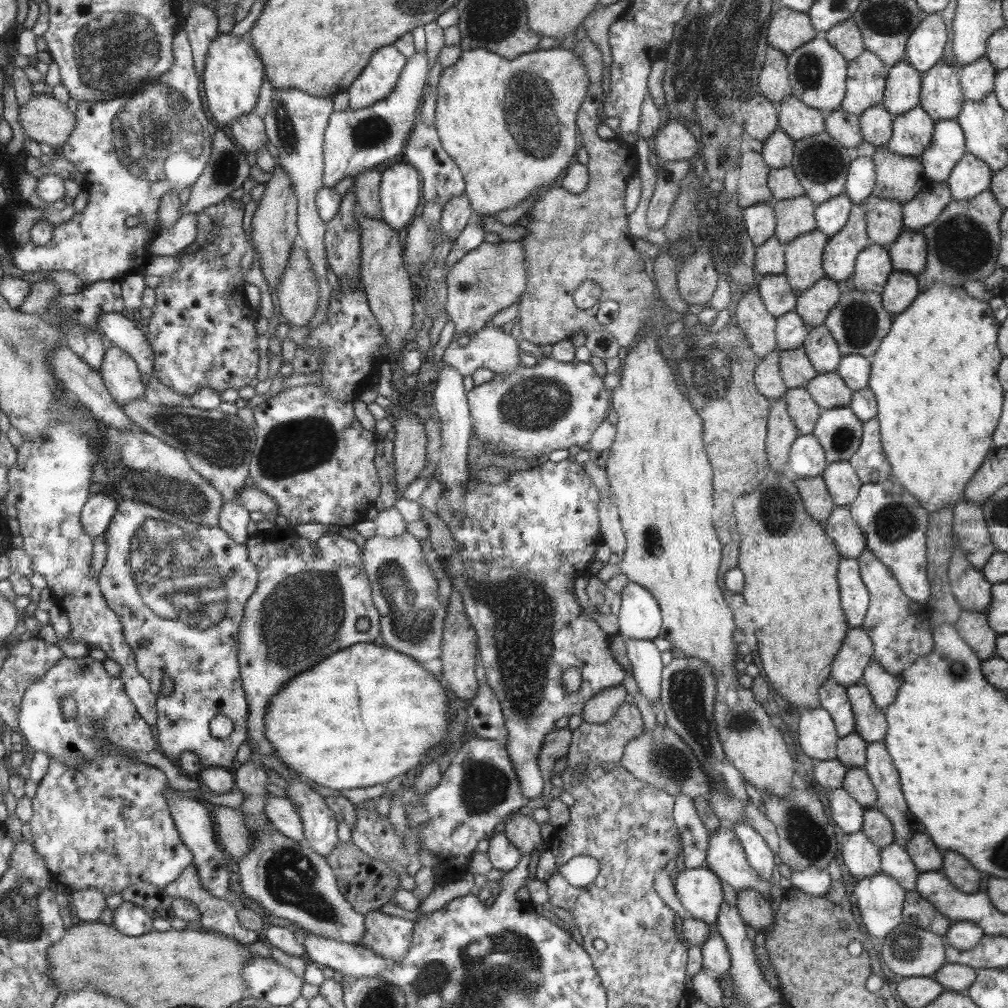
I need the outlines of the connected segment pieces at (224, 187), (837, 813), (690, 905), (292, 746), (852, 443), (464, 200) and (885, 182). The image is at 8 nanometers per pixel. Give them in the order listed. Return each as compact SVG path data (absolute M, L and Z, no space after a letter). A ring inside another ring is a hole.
M221 127L212 135L211 151L208 162L196 182L191 186L189 201L179 208L179 214L194 214L222 202L234 192L242 187L242 183L250 178L250 164L246 161L246 152L232 139L226 129Z
M843 788L828 791L830 814L836 824L848 835L863 828L863 814L866 809Z
M706 866L695 869L685 869L673 875L674 888L678 900L682 907L688 911L690 916L706 922L706 924L717 924L718 916L720 914L720 906L723 905L723 892L720 885L720 879L714 872L706 868Z
M380 642L358 643L340 650L332 658L318 662L312 670L292 678L292 682L275 693L263 718L265 734L275 747L275 756L299 776L334 790L386 785L414 768L446 735L444 688L414 658Z
M851 407L825 409L813 434L826 452L827 462L850 461L863 437L863 423Z
M465 193L452 196L449 198L442 209L442 218L440 223L442 226L443 235L452 237L453 246L455 238L465 229L468 222L474 219L470 199Z
M876 145L872 159L877 170L874 194L878 198L893 198L904 206L927 182L921 158L892 154L887 145Z

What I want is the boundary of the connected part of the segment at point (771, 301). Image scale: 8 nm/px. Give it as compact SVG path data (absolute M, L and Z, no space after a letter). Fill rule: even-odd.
M786 273L762 275L756 288L766 303L767 310L778 319L795 310L798 296L787 281Z

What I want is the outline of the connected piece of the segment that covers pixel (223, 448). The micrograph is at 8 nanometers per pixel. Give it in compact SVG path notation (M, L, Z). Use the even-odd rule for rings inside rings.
M144 397L132 399L123 407L130 415L134 428L186 452L192 468L220 492L225 503L238 501L238 493L244 489L249 477L250 462L256 447L256 434L251 426L237 415L225 414L220 408L202 410L191 404L156 406L148 403Z

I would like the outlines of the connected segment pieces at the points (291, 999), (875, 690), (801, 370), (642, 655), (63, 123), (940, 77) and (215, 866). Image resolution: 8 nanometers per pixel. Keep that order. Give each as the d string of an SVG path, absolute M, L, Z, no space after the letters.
M250 958L244 964L244 985L250 997L264 999L274 1006L292 1006L300 998L303 978L298 978L272 958Z
M873 659L863 674L862 684L868 687L874 696L874 702L884 711L894 702L894 698L899 692L899 686L903 684L903 676L890 674L879 662Z
M803 346L794 350L780 350L779 365L788 389L806 387L808 382L819 375Z
M626 638L626 652L635 678L644 699L653 705L660 700L661 674L665 666L660 659L660 650L653 641Z
M34 95L34 97L20 109L20 120L27 137L38 143L47 143L53 148L62 148L71 141L72 135L79 126L77 113L70 112L68 103L60 102L53 95Z
M947 63L935 65L923 76L920 106L937 121L955 120L962 112L966 96L960 83L960 67Z
M170 784L165 794L171 814L175 819L175 825L179 829L180 838L188 850L192 851L193 865L199 873L200 882L212 895L222 899L222 896L228 894L228 866L224 864L224 852L216 844L216 838L214 838L216 834L214 834L214 826L212 826L212 818L210 818L208 808L196 800L190 800L190 797L186 796L184 792L174 790Z

